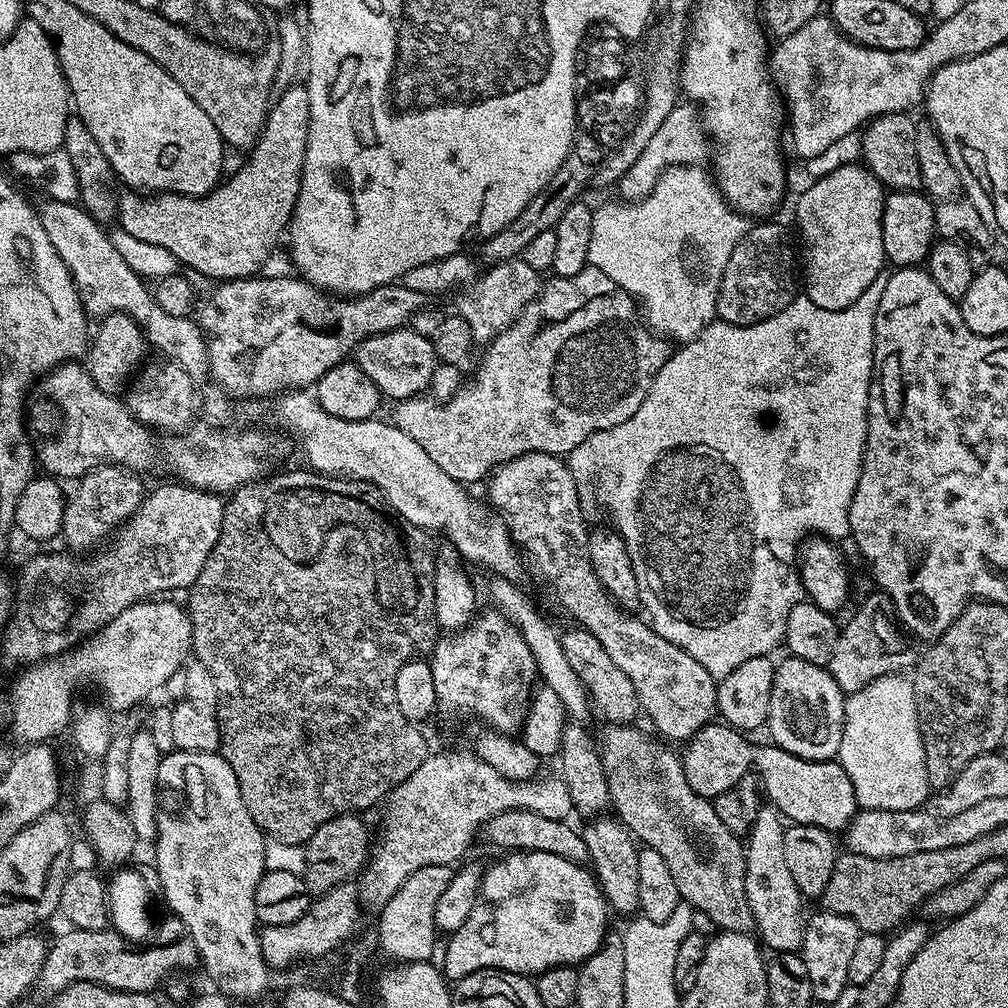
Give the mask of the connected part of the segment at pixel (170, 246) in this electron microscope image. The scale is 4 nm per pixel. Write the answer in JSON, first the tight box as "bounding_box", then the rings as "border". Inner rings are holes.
{"bounding_box":[116,83,310,282],"border":[[[303,83],[292,84],[284,93],[277,95],[271,101],[268,117],[264,119],[264,128],[260,131],[260,136],[256,139],[255,144],[252,145],[250,151],[247,153],[248,161],[241,163],[235,171],[229,175],[215,190],[209,192],[207,196],[183,196],[177,192],[158,192],[155,194],[141,194],[136,190],[125,191],[125,196],[119,197],[116,206],[116,216],[120,220],[119,227],[126,234],[134,234],[134,238],[142,238],[142,242],[154,242],[154,246],[166,246],[166,250],[170,250],[170,254],[174,254],[174,258],[185,269],[192,269],[200,272],[202,275],[208,277],[212,282],[223,282],[225,280],[244,280],[248,276],[257,275],[261,271],[260,268],[272,256],[272,251],[276,248],[276,243],[281,243],[282,237],[285,235],[286,229],[291,221],[292,212],[296,209],[296,203],[300,197],[300,179],[302,178],[302,170],[306,162],[306,142],[310,134],[310,94],[307,87]]]}

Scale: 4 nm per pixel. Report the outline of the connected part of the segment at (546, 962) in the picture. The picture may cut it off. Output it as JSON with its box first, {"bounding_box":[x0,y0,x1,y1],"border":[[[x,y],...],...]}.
{"bounding_box":[442,852,610,982],"border":[[[508,852],[505,857],[505,860],[498,861],[489,872],[487,869],[483,873],[480,882],[480,895],[476,898],[475,906],[464,919],[464,925],[457,932],[453,932],[447,937],[448,949],[444,952],[442,971],[449,981],[455,982],[472,972],[482,972],[485,970],[518,972],[522,976],[531,977],[533,974],[539,974],[551,968],[579,966],[584,961],[589,960],[600,949],[600,945],[606,939],[606,933],[609,931],[607,928],[610,909],[607,900],[604,899],[604,891],[601,890],[599,881],[596,880],[595,875],[587,867],[570,862],[566,858],[558,858],[558,854],[546,854],[545,852]]]}

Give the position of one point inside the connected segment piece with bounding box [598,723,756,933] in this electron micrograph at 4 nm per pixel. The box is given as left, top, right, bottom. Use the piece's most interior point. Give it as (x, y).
(648, 787)

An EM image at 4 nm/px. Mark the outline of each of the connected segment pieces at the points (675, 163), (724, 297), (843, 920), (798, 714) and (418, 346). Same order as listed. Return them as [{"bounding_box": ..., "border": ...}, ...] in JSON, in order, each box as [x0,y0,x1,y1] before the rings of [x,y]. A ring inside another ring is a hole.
[{"bounding_box":[618,102,710,201],"border":[[[681,102],[674,110],[670,110],[670,115],[663,120],[662,127],[656,131],[654,138],[650,138],[646,150],[642,150],[638,162],[634,162],[630,170],[626,170],[626,174],[620,179],[618,191],[624,195],[621,197],[625,201],[638,201],[646,194],[650,194],[650,190],[654,190],[658,178],[666,169],[700,166],[705,163],[703,160],[707,156],[709,159],[710,137],[704,131],[701,113],[691,103]]]},{"bounding_box":[716,222,798,328],"border":[[[768,222],[749,227],[738,246],[734,246],[734,254],[726,262],[726,274],[722,274],[716,315],[734,326],[745,328],[762,322],[778,314],[778,310],[786,310],[798,298],[798,248],[793,233],[780,224],[764,223]]]},{"bounding_box":[798,910,862,1006],"border":[[[827,910],[819,911],[807,917],[798,954],[804,963],[804,977],[810,982],[812,999],[817,1005],[823,1006],[826,1002],[834,1002],[834,998],[838,998],[838,994],[842,994],[842,990],[848,988],[850,961],[862,933],[859,926],[850,918]]]},{"bounding_box":[766,655,846,760],"border":[[[793,655],[787,659],[776,664],[766,732],[772,735],[771,743],[798,758],[831,760],[840,751],[846,694],[834,682],[827,667]]]},{"bounding_box":[354,326,438,402],"border":[[[405,326],[390,330],[386,334],[374,334],[358,345],[354,353],[354,363],[370,377],[370,382],[378,386],[381,397],[392,399],[392,402],[408,400],[412,396],[427,393],[428,383],[438,369],[436,351],[431,339],[418,334]]]}]

